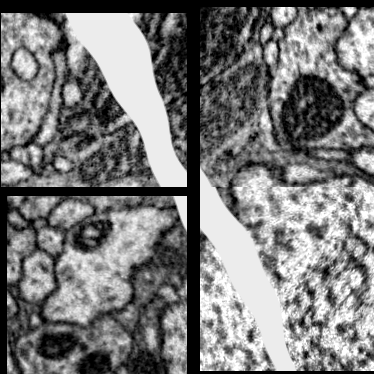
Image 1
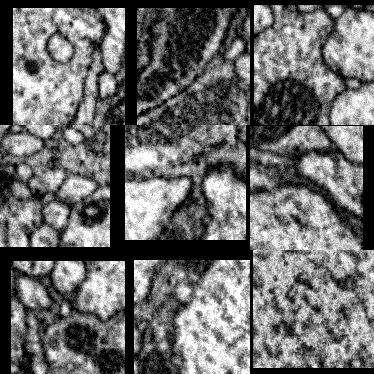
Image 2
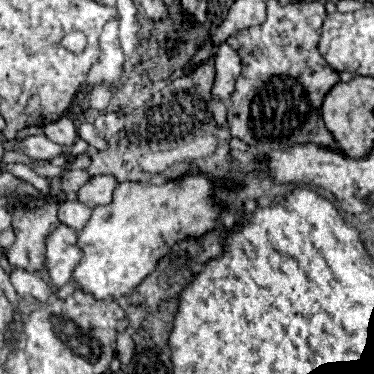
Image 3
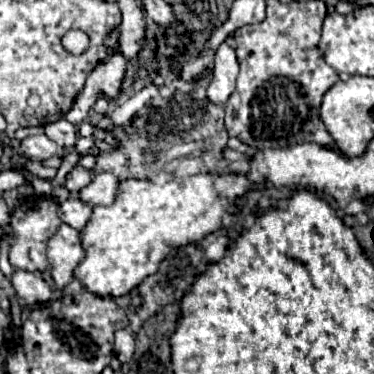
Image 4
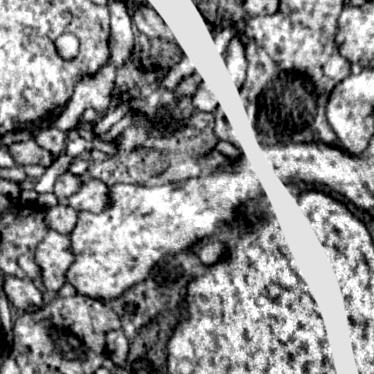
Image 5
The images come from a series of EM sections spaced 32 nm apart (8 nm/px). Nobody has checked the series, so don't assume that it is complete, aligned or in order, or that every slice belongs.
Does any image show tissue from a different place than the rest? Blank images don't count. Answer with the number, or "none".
none

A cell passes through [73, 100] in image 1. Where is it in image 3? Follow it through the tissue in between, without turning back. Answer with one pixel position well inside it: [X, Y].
[101, 96]

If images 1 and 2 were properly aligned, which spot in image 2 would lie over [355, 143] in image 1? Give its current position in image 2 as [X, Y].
[309, 147]

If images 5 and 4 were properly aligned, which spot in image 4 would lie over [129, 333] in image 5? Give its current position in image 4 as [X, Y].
[135, 330]

